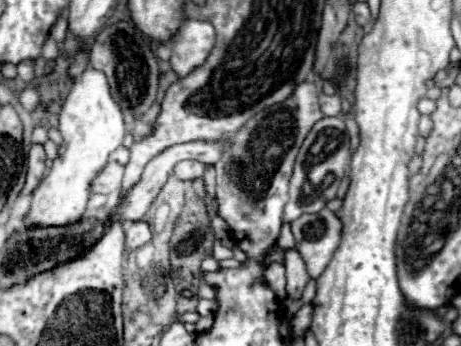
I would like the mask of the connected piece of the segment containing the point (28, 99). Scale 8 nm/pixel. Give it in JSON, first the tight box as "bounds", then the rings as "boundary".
{"bounds":[17,88,39,112],"boundary":[[[25,88],[23,92],[17,92],[17,98],[29,112],[33,112],[39,106],[39,94],[35,88]]]}

